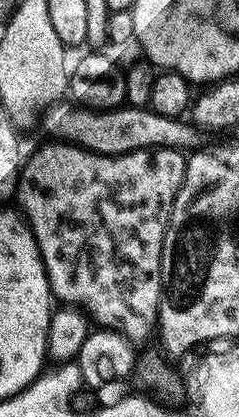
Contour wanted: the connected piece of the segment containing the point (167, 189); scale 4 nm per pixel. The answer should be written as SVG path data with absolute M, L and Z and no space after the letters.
M57 140L47 141L47 146L42 146L34 155L27 157L23 161L19 171L18 171L18 185L16 187L16 199L18 198L17 205L20 207L21 213L24 215L25 220L28 225L30 225L30 231L34 233L34 239L36 244L40 248L40 256L42 257L42 263L46 269L46 275L50 281L50 288L55 299L61 300L63 303L69 304L71 306L76 306L83 308L91 319L99 327L105 328L107 330L115 330L118 334L125 336L129 342L135 344L141 344L149 334L153 335L155 333L157 324L158 324L158 305L162 299L162 249L164 248L164 236L166 235L166 229L170 223L170 213L174 207L174 201L176 196L180 192L182 187L182 181L184 180L184 172L186 171L186 159L187 155L180 150L170 150L167 146L160 146L156 150L137 150L136 152L128 152L127 154L94 154L91 150L85 150L79 146L71 146L69 142L59 142Z

